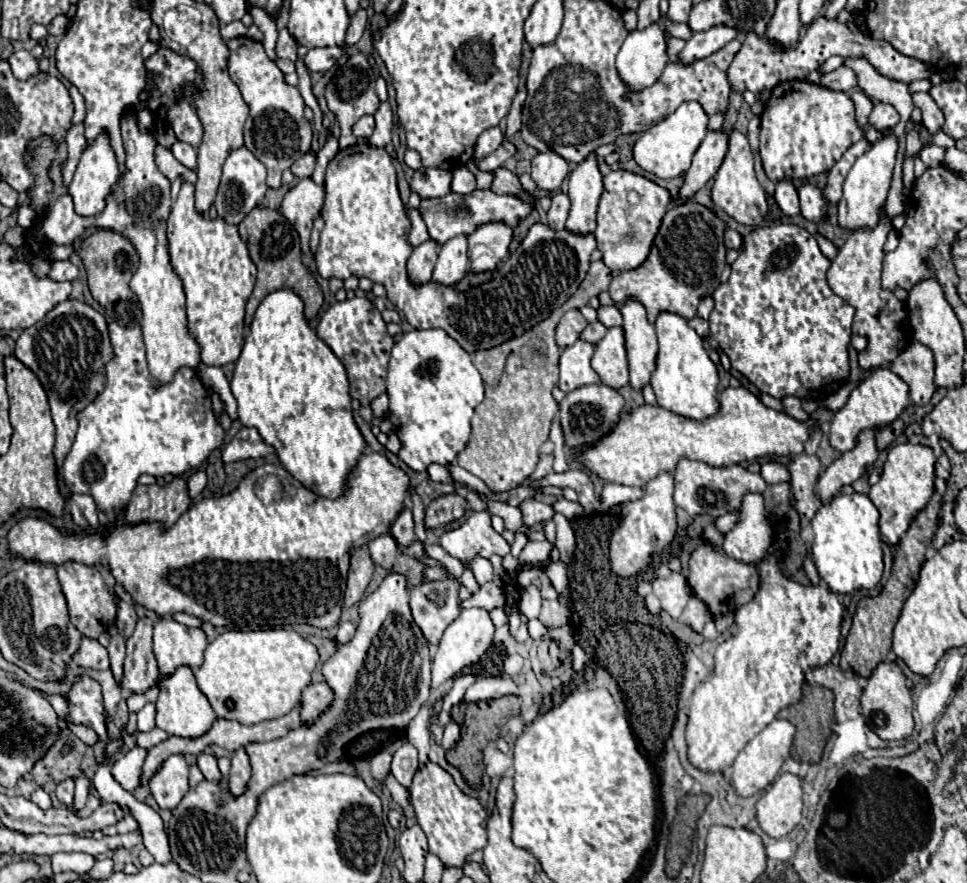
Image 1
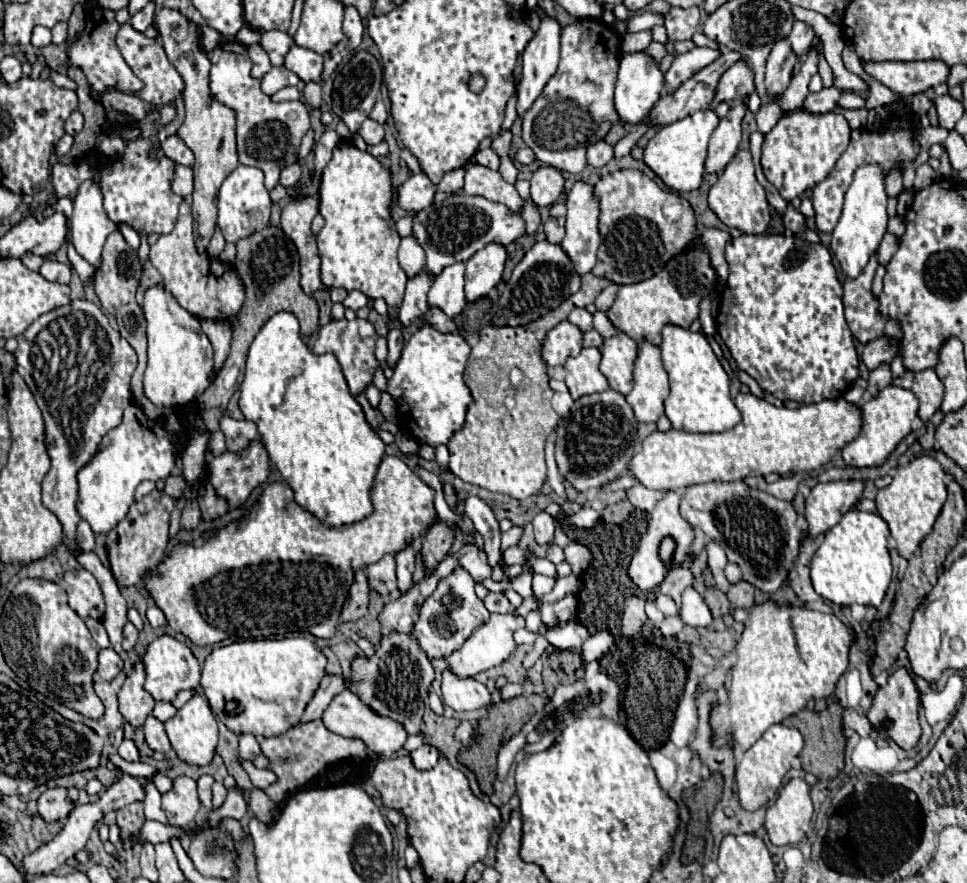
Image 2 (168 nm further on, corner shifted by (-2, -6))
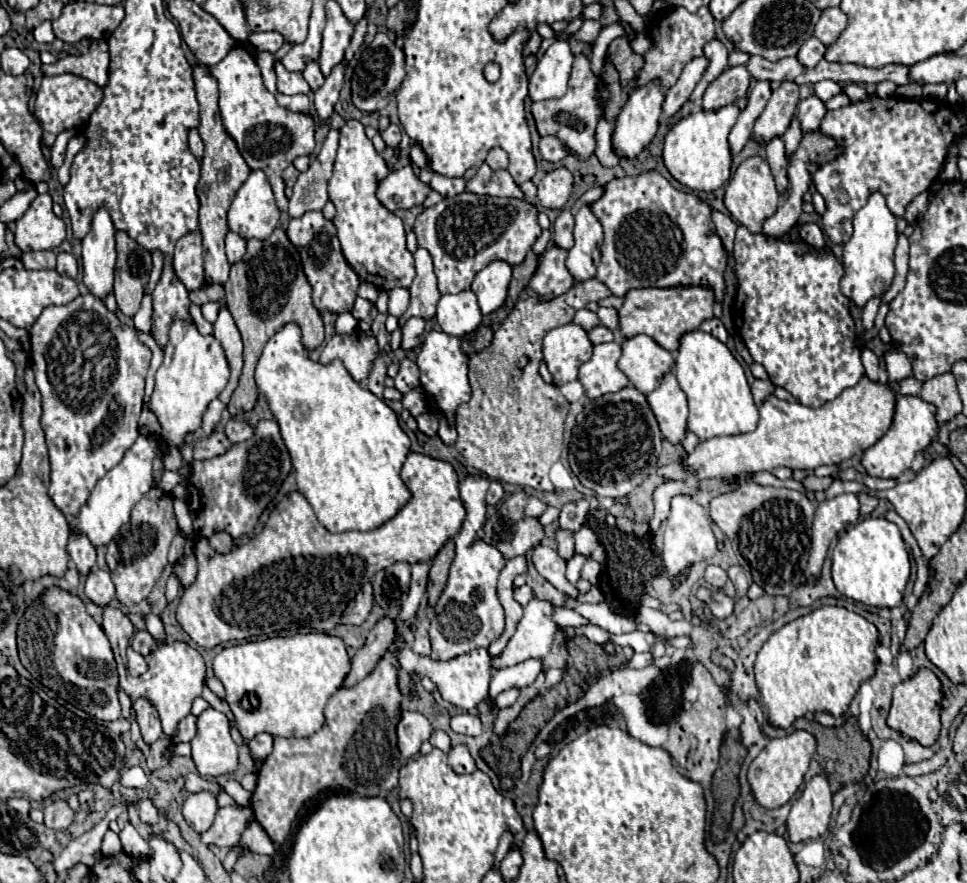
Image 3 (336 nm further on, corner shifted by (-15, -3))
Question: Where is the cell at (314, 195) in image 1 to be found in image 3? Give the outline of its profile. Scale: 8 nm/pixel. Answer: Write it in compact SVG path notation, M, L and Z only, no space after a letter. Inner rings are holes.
M308 211L298 219L290 219L290 225L286 229L288 239L296 247L300 261L302 261L302 271L312 287L312 303L314 307L324 313L346 313L352 311L354 299L358 297L358 285L360 277L352 267L348 267L348 261L344 259L340 251L340 243L336 237L336 227L330 219L326 219L320 211Z

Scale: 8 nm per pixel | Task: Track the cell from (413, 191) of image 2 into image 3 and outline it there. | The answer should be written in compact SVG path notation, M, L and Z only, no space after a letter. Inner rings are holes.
M406 165L398 171L390 171L380 181L376 197L388 211L396 211L396 209L412 209L416 205L422 205L428 193L430 187L414 175L410 165Z

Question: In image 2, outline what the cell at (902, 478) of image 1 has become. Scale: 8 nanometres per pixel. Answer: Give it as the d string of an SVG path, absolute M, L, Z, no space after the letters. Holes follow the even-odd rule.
M933 456L913 458L907 466L897 466L893 482L887 488L881 488L877 492L875 504L877 504L879 516L889 524L891 536L897 542L895 548L899 556L907 560L913 556L921 540L931 532L945 498L947 498L945 470L939 466L939 462Z

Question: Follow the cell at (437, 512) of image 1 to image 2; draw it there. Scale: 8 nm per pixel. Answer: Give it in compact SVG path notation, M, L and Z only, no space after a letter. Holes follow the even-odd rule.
M435 520L425 536L423 536L423 548L421 548L421 554L423 554L423 562L427 568L435 568L449 552L449 548L453 546L453 540L455 540L455 532L451 530L449 524L441 522L441 520Z

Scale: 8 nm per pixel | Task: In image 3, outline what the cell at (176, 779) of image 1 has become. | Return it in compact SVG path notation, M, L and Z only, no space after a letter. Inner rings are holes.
M208 791L188 795L184 801L184 809L182 809L184 819L196 833L204 833L212 827L216 811L218 811L216 797Z

